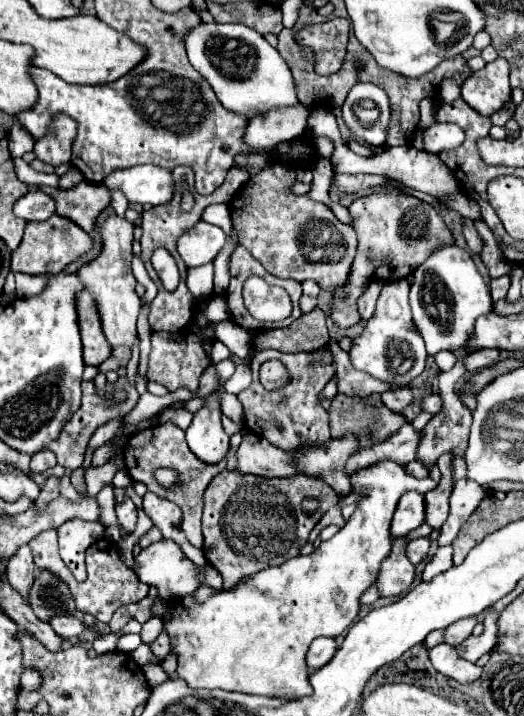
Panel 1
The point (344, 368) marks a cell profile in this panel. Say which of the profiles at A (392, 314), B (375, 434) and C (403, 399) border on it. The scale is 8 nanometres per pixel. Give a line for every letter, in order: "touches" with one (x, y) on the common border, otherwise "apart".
A: touches (369, 373)
B: touches (358, 395)
C: touches (390, 390)

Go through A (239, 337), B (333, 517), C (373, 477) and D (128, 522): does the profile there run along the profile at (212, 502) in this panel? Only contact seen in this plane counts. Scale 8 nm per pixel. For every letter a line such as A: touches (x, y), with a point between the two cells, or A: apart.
A: apart
B: touches (320, 520)
C: touches (272, 566)
D: apart

